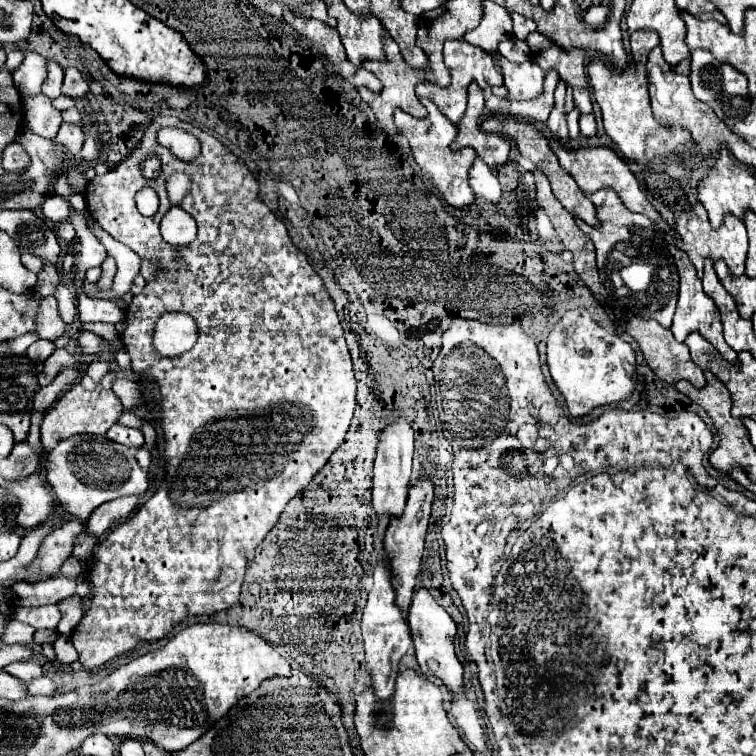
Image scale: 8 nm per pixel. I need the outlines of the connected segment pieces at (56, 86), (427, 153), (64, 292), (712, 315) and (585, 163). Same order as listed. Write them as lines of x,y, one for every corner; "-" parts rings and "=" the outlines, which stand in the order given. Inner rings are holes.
49,62
49,76
42,84
42,92
51,99
55,99
62,94
63,68
55,62
=
427,100
425,104
429,104
427,106
427,112
429,112
427,118
401,118
401,116
395,116
395,126
407,136
417,164
421,166
421,170
425,174
429,174
433,178
435,186
439,188
439,192
443,194
447,204
451,204
455,208
469,206
469,204
475,202
475,194
469,186
469,168
475,160
475,150
473,148
461,148
461,150
453,152
449,146
451,146
453,138
457,136
455,124
449,122
431,100
=
61,284
61,286
57,286
55,298
57,298
57,304
59,304
59,316
63,318
63,322
67,326
73,324
73,320
77,316
77,303
75,296
71,294
71,290
=
671,248
673,256
675,256
675,266
679,270
679,302
677,302
677,310
675,310
675,316
673,316
673,326
671,326
671,332
673,336
677,338
677,342
683,342
687,338
689,332
699,332
705,340
709,340
717,352
731,364
737,362
737,352
731,350
727,346
727,342
723,340
723,326
721,326
721,320
719,320
719,310
715,306
715,302
705,294
703,286
701,286
701,280
693,268
693,264
689,262
687,254
677,250
677,248
=
549,138
549,140
551,140
549,146
551,146
551,150
557,154
561,166
575,178
577,186
579,186
585,194
591,194
591,192
601,190
603,186
609,186
609,188
613,188
613,190
619,194
619,198
623,200
623,204
625,204
631,212
647,214
655,224
663,224
663,218
659,216
659,212
649,204
649,200
645,198
645,194
641,192
639,182
637,182
637,178
633,176
633,172
629,170
627,162
621,160
615,150
605,148
605,146
597,146
597,148
577,148
577,150
573,150
573,148
567,148
567,146
559,146
559,144
563,144
563,142
559,142
557,138

